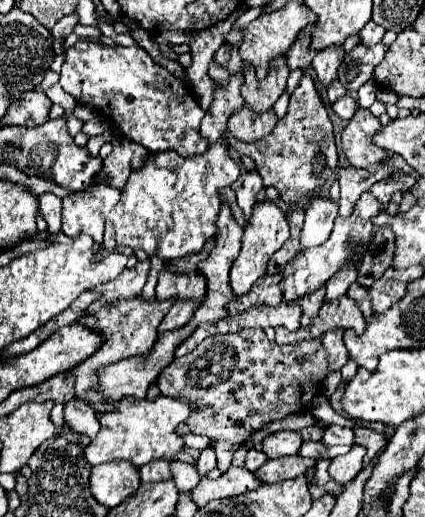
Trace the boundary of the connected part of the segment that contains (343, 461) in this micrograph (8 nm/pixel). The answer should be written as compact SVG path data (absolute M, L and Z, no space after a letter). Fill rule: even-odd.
M353 445L353 449L347 455L335 457L329 465L331 479L343 485L349 483L349 479L355 479L357 473L363 469L363 457L365 457L365 451L363 447L357 447L357 445Z

